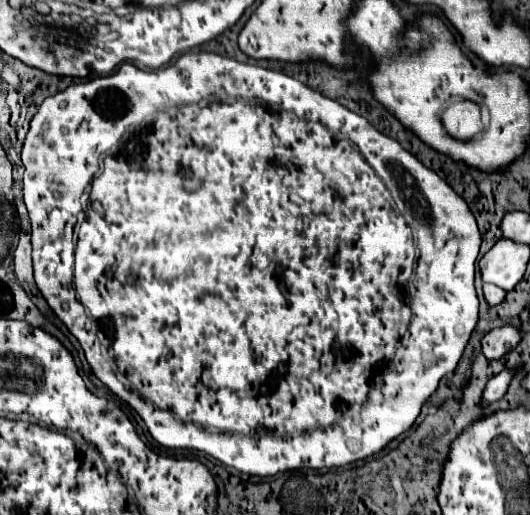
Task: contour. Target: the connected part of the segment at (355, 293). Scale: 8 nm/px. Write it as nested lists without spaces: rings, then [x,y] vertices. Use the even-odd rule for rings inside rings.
[[[204,51],[202,53],[186,53],[186,55],[178,57],[176,63],[172,63],[168,67],[162,67],[162,69],[154,69],[154,71],[144,71],[144,69],[138,69],[136,65],[132,65],[132,63],[124,63],[112,75],[96,77],[92,81],[70,85],[68,89],[44,99],[38,113],[30,121],[30,131],[28,131],[24,147],[22,147],[22,163],[26,167],[26,171],[24,171],[24,203],[26,203],[26,208],[30,213],[32,262],[36,285],[38,285],[40,293],[44,295],[44,299],[48,301],[50,309],[68,327],[68,331],[80,341],[94,375],[114,395],[124,399],[142,417],[142,421],[146,423],[150,435],[164,447],[170,447],[170,449],[198,449],[198,451],[204,451],[204,453],[216,457],[218,461],[222,461],[224,465],[228,465],[228,467],[232,467],[232,469],[236,469],[240,473],[258,475],[258,477],[268,477],[268,475],[284,473],[290,471],[290,469],[304,469],[304,467],[306,469],[333,469],[364,460],[366,457],[378,453],[392,439],[396,439],[400,433],[404,433],[404,431],[408,431],[412,427],[412,423],[420,415],[422,405],[438,389],[440,379],[446,373],[456,369],[456,365],[458,365],[458,361],[460,361],[460,357],[464,353],[464,347],[468,343],[468,337],[472,335],[472,331],[474,331],[474,327],[478,323],[478,297],[476,297],[476,287],[474,287],[474,263],[476,263],[476,257],[480,253],[482,235],[480,235],[476,219],[474,219],[470,207],[466,205],[466,201],[442,177],[438,177],[426,165],[422,165],[412,153],[402,149],[398,141],[394,141],[394,139],[382,135],[380,131],[376,131],[364,117],[352,113],[350,109],[342,107],[338,101],[320,95],[318,91],[306,87],[304,83],[300,83],[300,81],[296,81],[296,79],[292,79],[292,77],[280,73],[280,71],[262,69],[262,67],[248,65],[248,63],[238,63],[236,59],[222,57],[222,55],[216,55],[216,53],[204,53]],[[186,107],[188,107],[188,111],[192,107],[194,115],[182,115],[182,109],[186,111]],[[150,109],[152,111],[154,109],[168,111],[168,113],[172,109],[174,115],[156,115],[156,117],[152,117],[152,121],[144,121],[144,117],[148,117]],[[104,155],[106,155],[104,169],[98,171],[100,169],[100,159]],[[88,183],[92,183],[92,189],[90,189],[90,199],[88,199],[88,207],[86,207],[86,219],[80,225],[78,243],[76,243],[76,249],[74,249],[74,239],[72,239],[74,225],[77,224],[78,213],[82,211],[80,197],[82,197]],[[410,195],[412,195],[412,207],[424,207],[422,213],[426,213],[426,219],[412,219],[412,215],[410,215],[410,225],[408,225],[406,219],[404,219],[404,211],[410,213],[410,209],[406,209],[406,207],[410,207]],[[414,243],[416,243],[416,247],[420,251],[420,257],[418,257],[416,275],[414,275],[416,293],[414,293],[412,303],[410,303],[412,319],[410,319],[408,333],[406,333],[406,319],[404,319],[402,311],[406,307],[406,295],[408,295],[406,287],[408,287],[408,281],[410,281],[412,271],[414,271],[414,255],[416,255]]]

